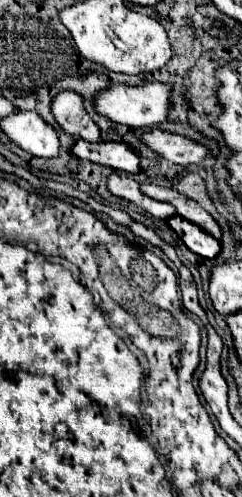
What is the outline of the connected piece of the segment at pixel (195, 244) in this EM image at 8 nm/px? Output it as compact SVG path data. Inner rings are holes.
M176 215L176 217L168 219L168 225L178 233L178 237L184 241L184 245L192 253L196 253L204 259L216 259L220 255L220 251L222 251L220 243L216 239L212 239L212 235L208 235L204 229L196 227L194 223L188 223L186 219Z

